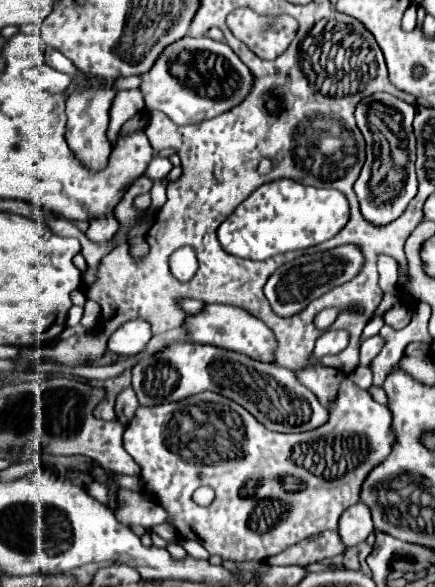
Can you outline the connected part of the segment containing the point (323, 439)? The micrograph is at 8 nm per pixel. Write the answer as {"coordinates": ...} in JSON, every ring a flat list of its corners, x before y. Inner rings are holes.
{"coordinates":[[344,378,340,382,340,388,338,388,338,394,336,394,336,400,332,402,332,408,330,408,330,418,326,424,322,424,320,428,316,430,310,430,310,432,298,432,298,434,278,434,278,432,270,432,266,430,248,410,244,410,240,404,220,396,220,394,214,394,214,392,200,392,200,394,194,394,190,398,184,398,180,402,170,402,170,404,160,404,160,406,140,406,134,414,134,418,130,420,130,424,126,426,126,432,124,432,124,448,126,452,136,460,136,464,140,466,140,476,144,478,146,486,144,490,154,494,156,500,164,506,164,510,168,510,170,514,170,524,178,530,178,534,182,538,194,538,194,540,200,540,200,544,210,552,210,554,216,554,220,556,222,560,232,560,232,562,264,562,268,560,270,556,276,556,278,552,286,550,288,546,294,546,298,542,302,542,304,538,310,538,310,536,316,536,324,530,336,530,338,528,338,520,340,520,340,514,350,508,352,504,360,502,360,490,362,490,362,484,366,480,366,476,378,466,384,462,384,458,392,452,392,444,394,444,396,436,394,436,394,430,392,430,392,412,374,402,370,392,368,390,362,390,358,388,356,384,352,384,352,380],[200,486,210,486,214,488,216,492,216,498,212,500,210,506,198,506,194,500,192,500,192,494,196,488]]}

